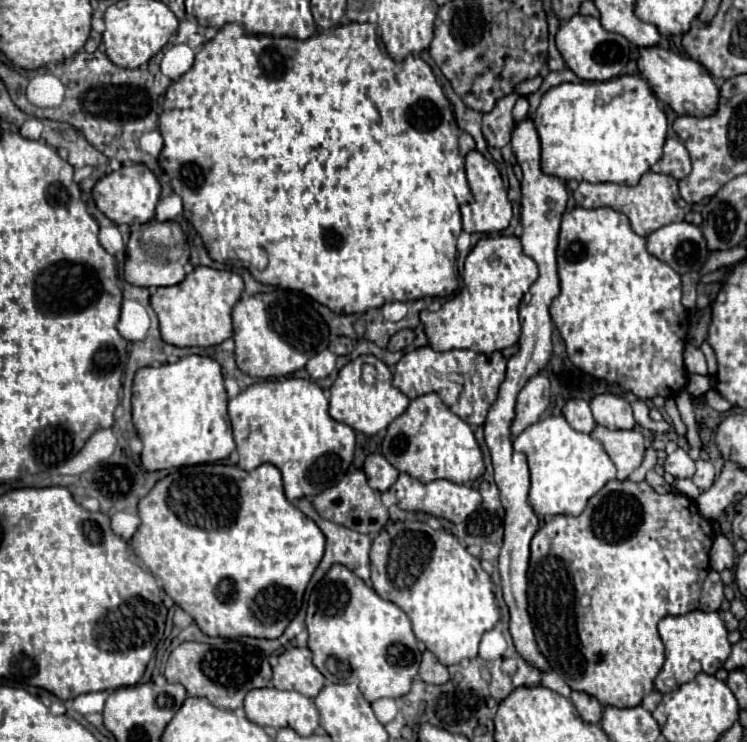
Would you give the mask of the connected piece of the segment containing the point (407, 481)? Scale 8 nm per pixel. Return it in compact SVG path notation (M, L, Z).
M401 474L399 480L389 488L389 492L397 498L397 506L409 512L427 512L437 518L445 518L453 524L463 522L471 512L475 512L481 504L481 494L465 484L453 484L449 480L435 480L429 484L423 484L409 474Z

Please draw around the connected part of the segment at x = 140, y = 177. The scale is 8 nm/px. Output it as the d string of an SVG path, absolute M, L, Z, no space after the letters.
M133 164L133 166L121 166L117 172L111 172L103 176L93 186L93 200L97 208L115 224L135 224L135 222L149 222L155 216L155 206L161 196L161 186L155 178L155 174L145 164Z

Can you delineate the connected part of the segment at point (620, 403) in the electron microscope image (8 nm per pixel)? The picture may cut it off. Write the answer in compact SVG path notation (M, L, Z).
M599 394L591 400L591 412L599 426L611 430L631 430L635 428L633 412L629 402L615 394Z

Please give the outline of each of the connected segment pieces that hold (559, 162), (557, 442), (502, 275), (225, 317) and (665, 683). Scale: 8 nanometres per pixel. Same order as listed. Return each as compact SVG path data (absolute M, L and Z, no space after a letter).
M641 76L553 86L541 98L533 122L541 138L541 168L559 180L637 184L661 158L667 138L667 116Z
M549 416L531 424L513 440L513 448L527 456L531 474L527 502L537 516L579 516L587 506L587 500L615 478L615 464L601 442L593 440L589 434L573 430L563 416Z
M487 236L481 238L475 248L465 258L463 270L463 282L465 288L447 304L443 304L437 312L423 310L421 322L425 324L425 334L429 338L429 346L439 352L447 350L475 350L483 354L491 354L495 350L503 350L507 346L513 346L521 336L521 324L519 324L519 302L529 290L529 286L537 280L537 264L523 252L519 238L515 236Z
M197 266L183 282L175 286L157 288L151 296L151 308L159 318L161 338L173 346L215 346L231 338L231 310L241 298L243 280L229 270L215 270Z
M693 610L683 616L665 616L659 622L659 634L665 644L665 664L655 678L655 690L661 694L673 692L687 680L693 680L699 672L715 674L731 654L727 628L717 612Z

